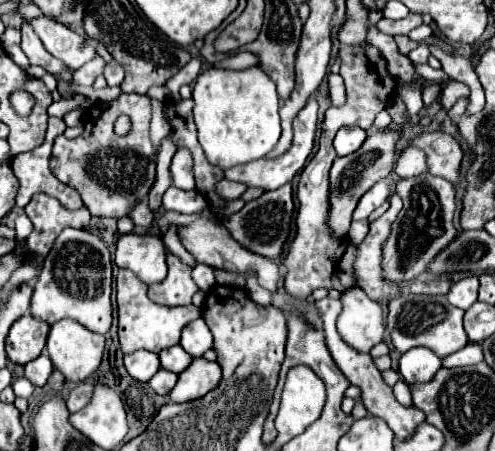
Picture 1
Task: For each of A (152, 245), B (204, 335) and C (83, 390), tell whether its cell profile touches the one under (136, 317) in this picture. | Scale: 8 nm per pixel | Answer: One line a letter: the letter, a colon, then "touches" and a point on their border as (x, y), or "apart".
A: touches (135, 276)
B: touches (185, 326)
C: apart

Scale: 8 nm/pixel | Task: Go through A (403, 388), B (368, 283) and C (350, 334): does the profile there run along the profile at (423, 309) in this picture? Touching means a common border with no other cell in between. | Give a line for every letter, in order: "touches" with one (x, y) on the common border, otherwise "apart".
A: apart
B: touches (397, 296)
C: touches (386, 326)

